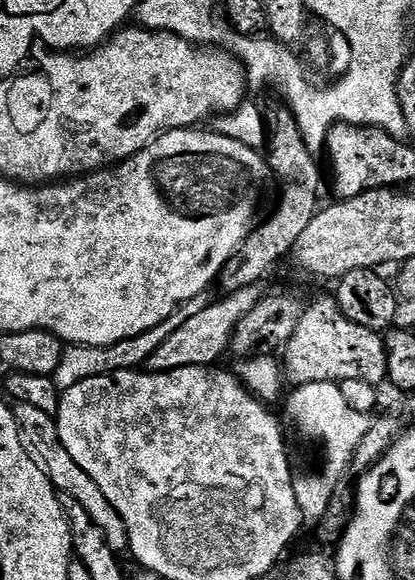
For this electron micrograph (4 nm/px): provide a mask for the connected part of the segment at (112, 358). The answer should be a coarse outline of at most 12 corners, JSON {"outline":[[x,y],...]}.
{"outline":[[204,292],[157,328],[112,346],[68,345],[53,375],[62,392],[142,367],[181,324],[211,305]]}

